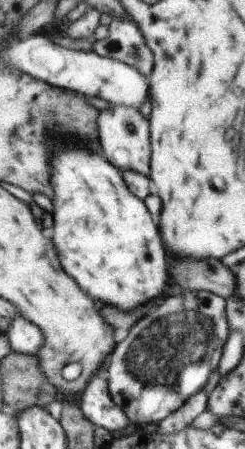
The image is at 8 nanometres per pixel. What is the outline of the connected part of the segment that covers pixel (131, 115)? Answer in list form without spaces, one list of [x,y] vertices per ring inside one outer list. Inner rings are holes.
[[[114,105],[100,111],[98,115],[98,136],[101,155],[106,156],[107,161],[118,167],[121,171],[129,170],[141,175],[150,173],[149,142],[147,139],[147,119],[141,117],[138,107],[123,107]]]

